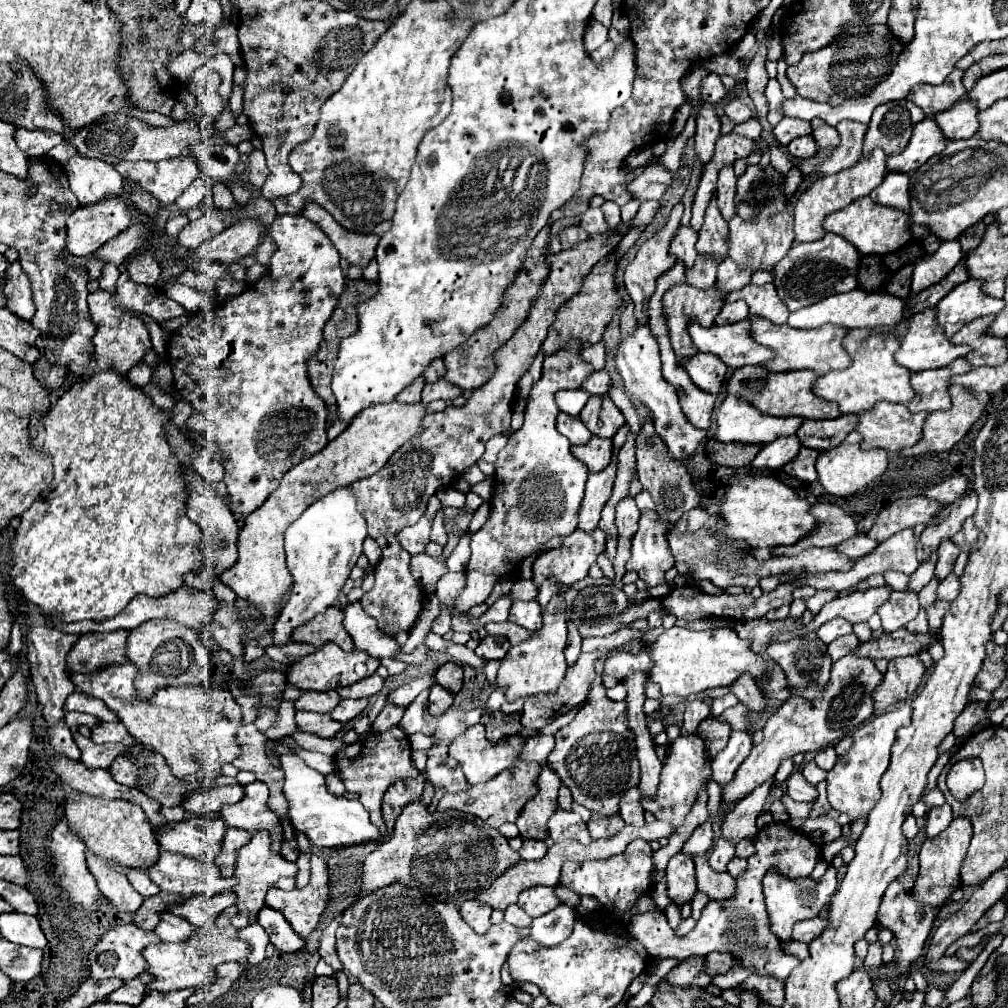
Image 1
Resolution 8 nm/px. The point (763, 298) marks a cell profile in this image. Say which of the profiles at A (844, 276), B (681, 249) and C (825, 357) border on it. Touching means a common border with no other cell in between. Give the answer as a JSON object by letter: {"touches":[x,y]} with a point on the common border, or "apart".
{"A":{"touches":[780,298]},"B":"apart","C":{"touches":[767,319]}}

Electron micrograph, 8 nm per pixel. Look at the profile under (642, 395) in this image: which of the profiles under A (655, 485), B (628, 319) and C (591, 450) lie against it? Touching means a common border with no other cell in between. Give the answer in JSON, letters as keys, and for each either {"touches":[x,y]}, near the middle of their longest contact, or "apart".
{"A":{"touches":[662,440]},"B":{"touches":[631,331]},"C":"apart"}

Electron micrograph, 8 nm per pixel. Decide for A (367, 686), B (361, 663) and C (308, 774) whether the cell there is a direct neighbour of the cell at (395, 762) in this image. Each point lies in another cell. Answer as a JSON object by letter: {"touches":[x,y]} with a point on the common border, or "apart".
{"A":"apart","B":"apart","C":{"touches":[370,818]}}

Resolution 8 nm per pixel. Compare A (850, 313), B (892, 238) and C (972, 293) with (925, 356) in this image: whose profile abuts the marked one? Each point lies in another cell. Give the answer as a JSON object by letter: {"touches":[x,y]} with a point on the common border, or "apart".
{"A":{"touches":[905,329]},"B":"apart","C":{"touches":[938,326]}}

